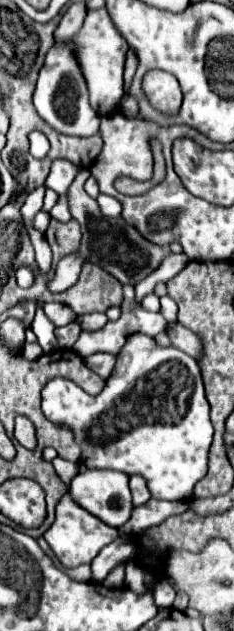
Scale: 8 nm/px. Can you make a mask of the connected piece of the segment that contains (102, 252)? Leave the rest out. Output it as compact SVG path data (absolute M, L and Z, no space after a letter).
M83 168L77 178L73 180L71 188L69 188L69 208L71 208L71 214L73 218L81 224L81 246L79 246L79 252L77 254L69 254L67 258L63 258L59 264L57 264L57 270L55 270L55 278L47 282L47 288L49 292L57 294L57 292L65 292L69 290L77 280L79 280L79 272L81 272L81 266L85 262L91 262L91 264L97 264L101 266L103 270L107 270L109 274L113 274L121 284L129 284L129 286L135 286L137 282L141 282L143 278L147 278L153 270L159 268L159 264L163 262L163 258L167 258L171 254L171 250L167 246L157 246L149 240L145 240L137 228L129 226L123 218L109 218L109 216L103 216L99 206L97 206L97 200L93 200L87 192L85 192L85 180L91 176L89 168Z

